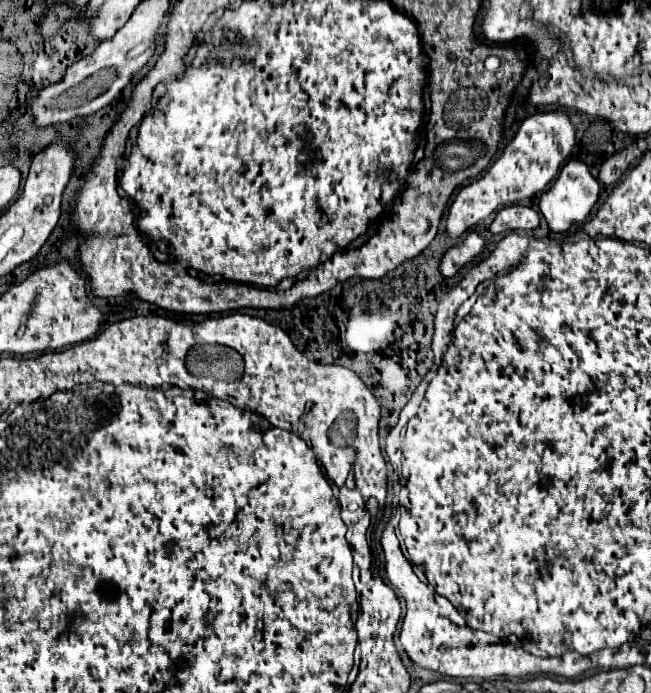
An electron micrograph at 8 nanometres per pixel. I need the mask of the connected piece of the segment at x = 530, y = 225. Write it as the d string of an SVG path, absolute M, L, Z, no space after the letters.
M510 205L496 215L496 219L490 225L490 231L494 235L504 231L532 231L538 227L538 223L540 223L540 217L534 209L522 207L522 205Z

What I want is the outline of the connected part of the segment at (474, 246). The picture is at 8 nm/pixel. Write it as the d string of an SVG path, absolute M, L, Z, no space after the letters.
M476 231L468 233L468 237L462 243L458 243L456 247L452 247L444 253L442 263L440 263L440 273L444 277L454 277L464 265L476 261L482 255L484 247L486 247L486 243Z

